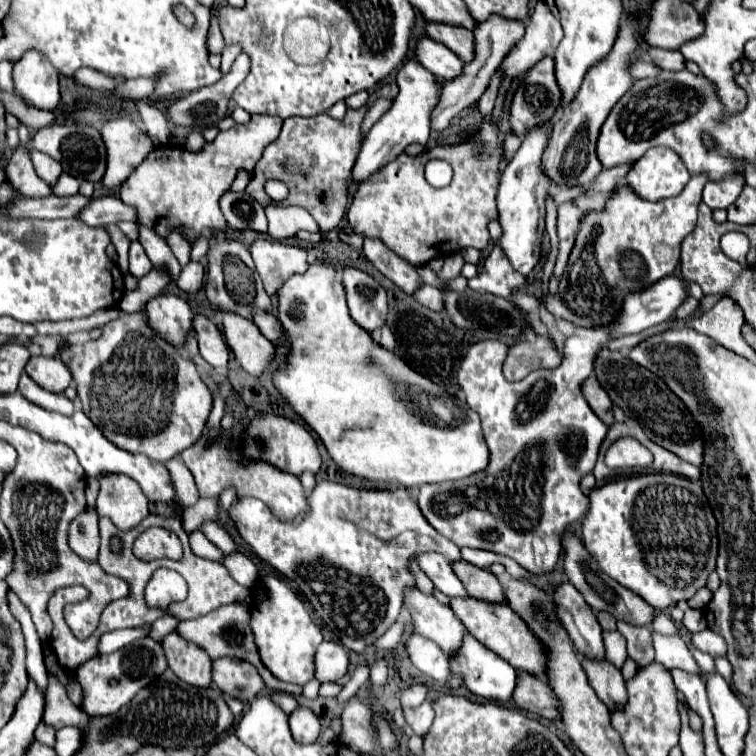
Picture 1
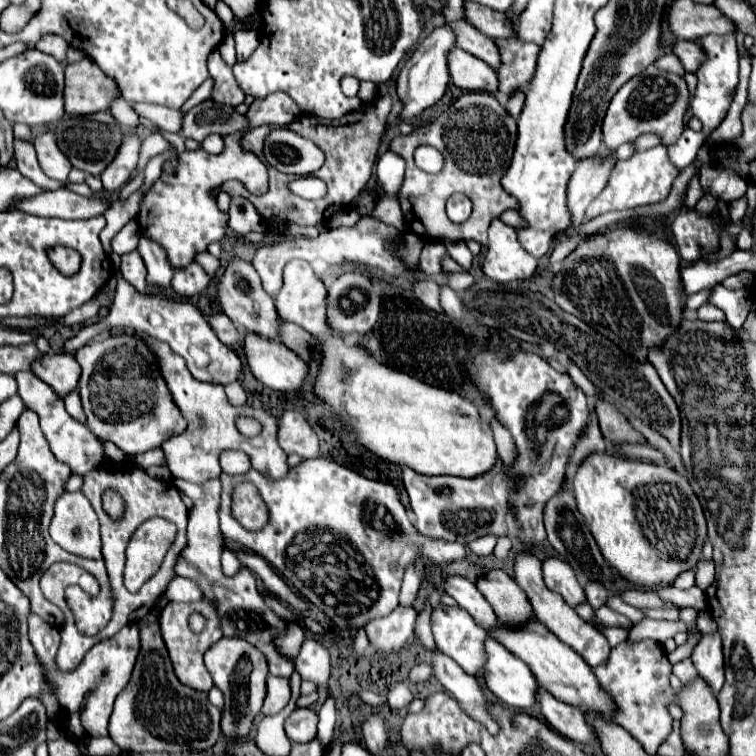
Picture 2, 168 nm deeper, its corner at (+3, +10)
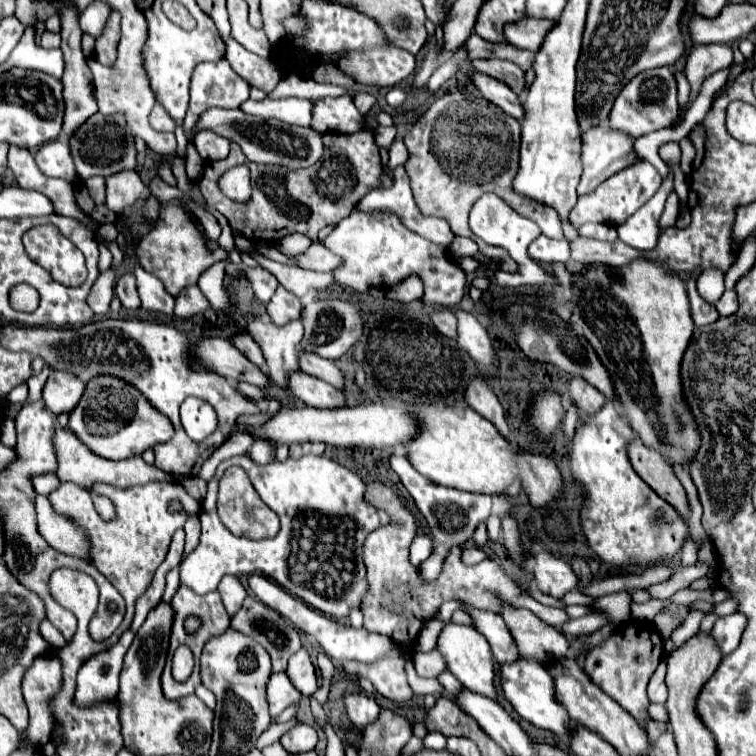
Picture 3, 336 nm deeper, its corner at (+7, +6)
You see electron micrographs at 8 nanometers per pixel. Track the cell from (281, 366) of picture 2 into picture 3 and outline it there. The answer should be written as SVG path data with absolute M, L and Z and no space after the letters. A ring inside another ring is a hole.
M295 373L295 377L289 379L289 391L291 395L305 401L305 405L309 407L317 409L345 407L345 395L341 391L333 389L333 385L307 373Z

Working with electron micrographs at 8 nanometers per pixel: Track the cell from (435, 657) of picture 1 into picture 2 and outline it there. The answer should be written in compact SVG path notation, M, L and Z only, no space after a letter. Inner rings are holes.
M439 649L429 651L429 663L433 667L433 675L437 681L463 705L463 709L477 717L481 723L487 725L489 733L497 733L497 723L489 717L487 699L481 693L481 687L473 675L467 675L453 659L449 659Z

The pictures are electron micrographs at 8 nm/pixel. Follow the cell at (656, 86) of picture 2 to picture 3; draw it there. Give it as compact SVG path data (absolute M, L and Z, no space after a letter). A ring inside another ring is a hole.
M657 67L657 69L639 73L625 85L625 89L619 93L619 97L615 99L615 105L609 113L609 125L613 125L613 129L621 129L623 133L629 133L633 139L637 139L651 131L669 127L675 117L677 117L675 75L673 75L671 67Z

